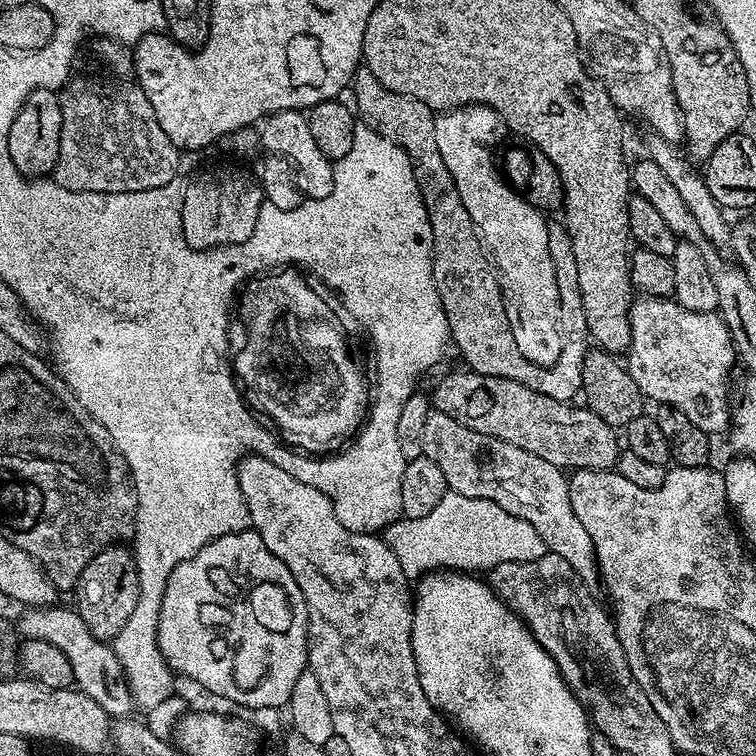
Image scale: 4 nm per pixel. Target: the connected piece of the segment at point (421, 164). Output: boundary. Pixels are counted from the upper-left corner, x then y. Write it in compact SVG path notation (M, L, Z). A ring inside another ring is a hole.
M363 66L356 69L356 75L350 85L358 98L358 106L354 109L368 127L373 128L378 134L390 138L410 158L414 178L420 187L420 193L424 199L424 205L430 218L430 230L434 234L434 250L432 251L432 273L434 274L434 286L438 290L438 298L442 302L442 310L448 319L448 330L451 343L464 355L464 360L471 371L483 376L497 376L498 378L510 378L514 382L522 382L530 386L535 392L546 394L555 400L572 402L582 392L582 362L584 355L590 347L590 337L586 326L586 310L582 310L582 290L578 290L578 261L574 258L574 246L570 242L570 234L563 223L552 222L548 225L548 237L550 238L550 254L554 262L554 270L558 278L558 298L560 299L560 331L564 338L564 345L560 351L560 357L551 366L531 364L518 350L514 342L514 334L508 325L508 319L504 313L504 300L500 296L500 281L496 279L493 269L490 267L490 257L484 247L484 241L480 239L470 214L466 214L466 206L462 206L462 198L458 198L458 186L454 186L454 178L450 178L450 170L446 170L446 162L442 162L442 154L438 154L438 145L434 138L434 122L436 116L431 108L422 102L410 98L406 94L394 94L394 90L386 90L374 74Z

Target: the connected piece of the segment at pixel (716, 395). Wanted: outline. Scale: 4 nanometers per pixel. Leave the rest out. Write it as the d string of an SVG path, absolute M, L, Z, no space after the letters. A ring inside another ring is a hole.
M641 295L639 298L633 299L632 309L630 310L630 344L626 353L626 367L630 378L634 378L634 382L638 382L638 390L645 398L656 396L655 403L657 405L669 404L671 408L682 410L682 414L686 414L686 418L690 418L690 422L694 422L694 426L698 426L698 430L709 434L715 432L727 433L730 428L730 400L728 404L728 375L732 372L732 367L737 367L738 357L736 354L736 346L732 342L732 335L726 326L724 317L719 311L714 312L695 312L694 310L686 310L675 299L661 298L659 296Z

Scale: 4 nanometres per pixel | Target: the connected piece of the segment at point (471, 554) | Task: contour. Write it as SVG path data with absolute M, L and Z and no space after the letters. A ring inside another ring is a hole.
M449 491L426 518L395 520L383 529L382 539L394 550L394 558L398 558L410 578L437 570L463 570L472 574L480 570L476 568L490 570L502 562L530 562L546 551L538 530L530 522L502 510L494 502L466 498L454 491Z

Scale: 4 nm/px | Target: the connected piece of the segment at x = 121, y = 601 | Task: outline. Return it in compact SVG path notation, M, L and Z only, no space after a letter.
M112 545L87 564L74 589L75 609L92 634L105 642L113 641L121 632L137 606L138 576L133 553L123 545Z

